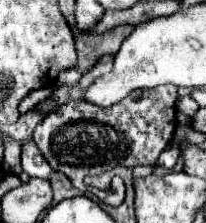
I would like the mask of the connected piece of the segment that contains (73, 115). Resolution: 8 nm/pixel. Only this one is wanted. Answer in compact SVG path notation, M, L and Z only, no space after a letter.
M168 84L148 90L134 90L124 100L108 108L84 100L66 102L44 116L42 124L36 126L34 130L34 142L40 148L46 162L52 166L52 170L66 174L74 186L82 186L82 180L86 176L102 174L116 166L134 168L140 164L156 164L160 152L172 142L172 132L176 128L176 100L178 100L178 88Z

